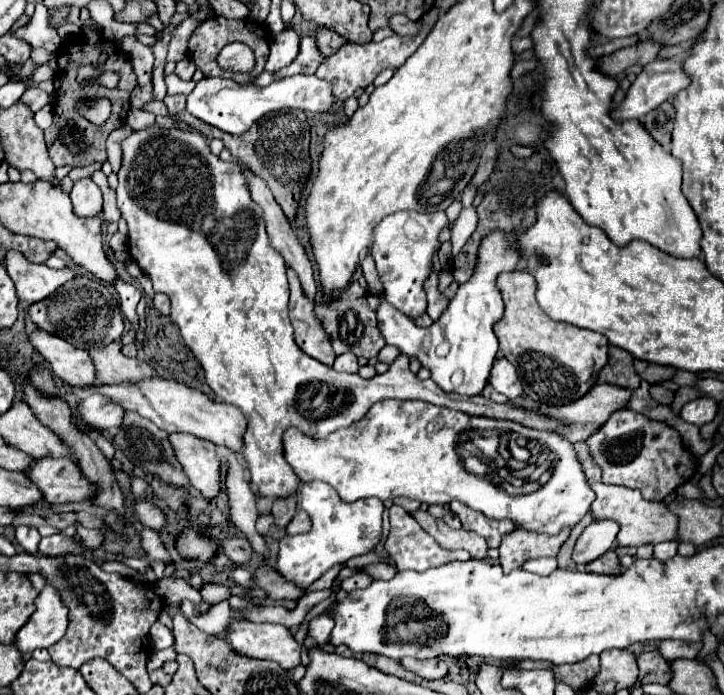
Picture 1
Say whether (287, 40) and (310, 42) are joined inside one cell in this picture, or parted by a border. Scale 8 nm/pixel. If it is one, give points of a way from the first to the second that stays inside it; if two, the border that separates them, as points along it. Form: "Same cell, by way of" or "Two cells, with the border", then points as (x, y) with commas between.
Two cells, with the border (275, 72), (294, 62), (300, 50), (301, 39)

